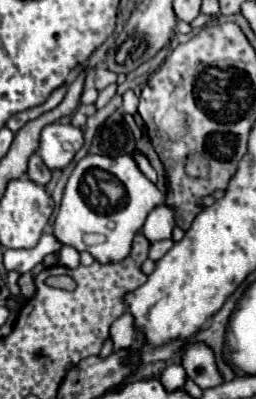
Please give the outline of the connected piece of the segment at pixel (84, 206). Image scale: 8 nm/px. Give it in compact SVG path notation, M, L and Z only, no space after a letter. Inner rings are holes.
M87 154L77 162L69 176L53 232L61 244L73 246L79 252L87 250L101 264L115 264L129 256L133 238L141 232L147 212L163 202L165 194L141 174L131 156L107 158ZM85 234L103 234L105 240L101 244L87 246L83 242Z

